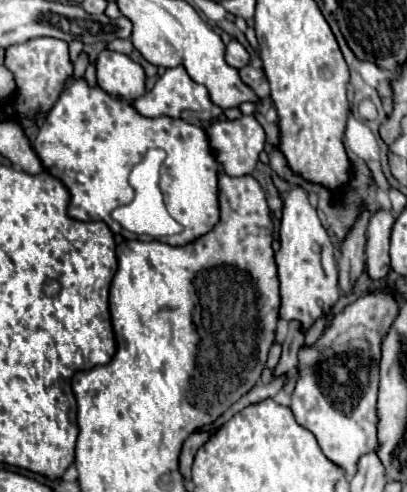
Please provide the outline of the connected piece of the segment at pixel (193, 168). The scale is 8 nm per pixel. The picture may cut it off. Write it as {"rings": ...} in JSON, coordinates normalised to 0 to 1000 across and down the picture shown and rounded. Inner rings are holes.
{"rings":[[[182,163],[152,183],[84,285],[84,305],[108,341],[147,362],[172,390],[167,439],[201,451],[270,451],[280,423],[319,415],[329,386],[314,374],[314,354],[354,321],[364,301],[408,305],[393,382],[413,431],[452,459],[447,476],[393,488],[423,500],[462,496],[506,476],[541,443],[531,378],[541,333],[511,309],[511,280],[491,256],[408,236],[354,240],[319,207],[275,199],[251,179],[216,175],[211,163]]]}

